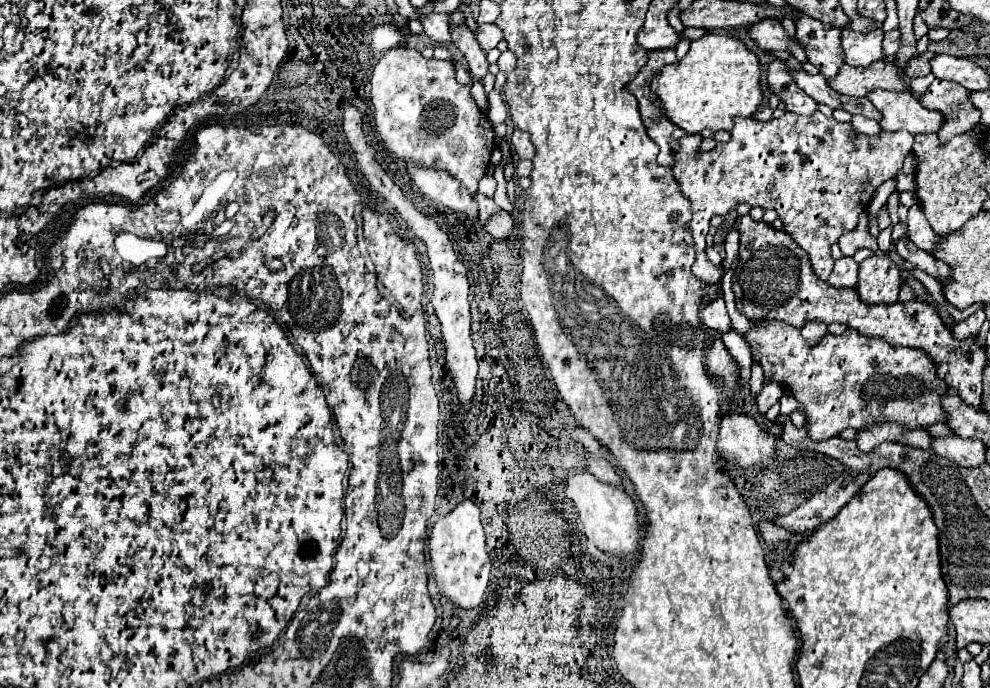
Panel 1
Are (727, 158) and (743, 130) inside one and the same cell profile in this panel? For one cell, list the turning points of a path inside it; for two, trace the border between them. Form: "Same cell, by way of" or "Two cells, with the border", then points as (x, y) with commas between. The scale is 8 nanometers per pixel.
Same cell, by way of (730, 158), (751, 148)

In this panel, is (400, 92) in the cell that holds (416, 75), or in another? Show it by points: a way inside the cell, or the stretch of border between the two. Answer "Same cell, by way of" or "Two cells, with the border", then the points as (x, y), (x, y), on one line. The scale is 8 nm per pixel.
Same cell, by way of (412, 89)

